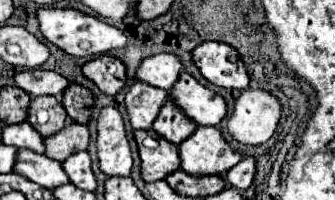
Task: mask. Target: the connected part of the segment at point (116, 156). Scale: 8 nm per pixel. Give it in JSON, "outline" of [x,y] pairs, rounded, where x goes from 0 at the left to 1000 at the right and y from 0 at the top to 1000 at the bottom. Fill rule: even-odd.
{"outline":[[[310,535],[293,575],[287,685],[293,835],[322,885],[376,885],[394,845],[388,725],[370,655],[364,575],[346,535]]]}

